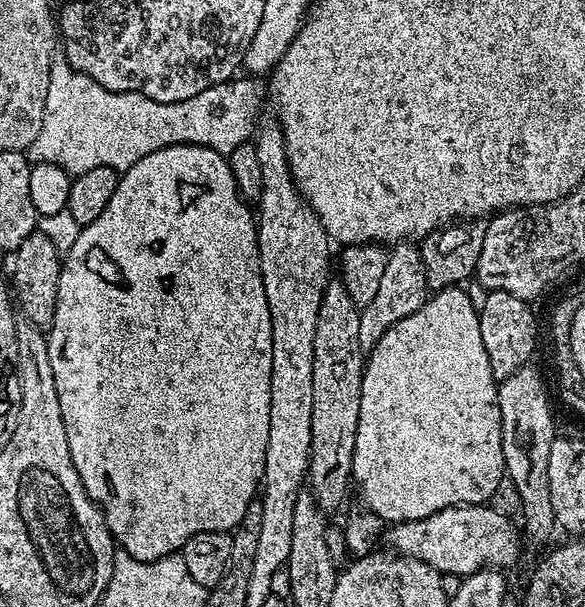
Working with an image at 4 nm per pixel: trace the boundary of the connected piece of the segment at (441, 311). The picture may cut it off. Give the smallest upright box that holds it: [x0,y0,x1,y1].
[354,287,506,522]

